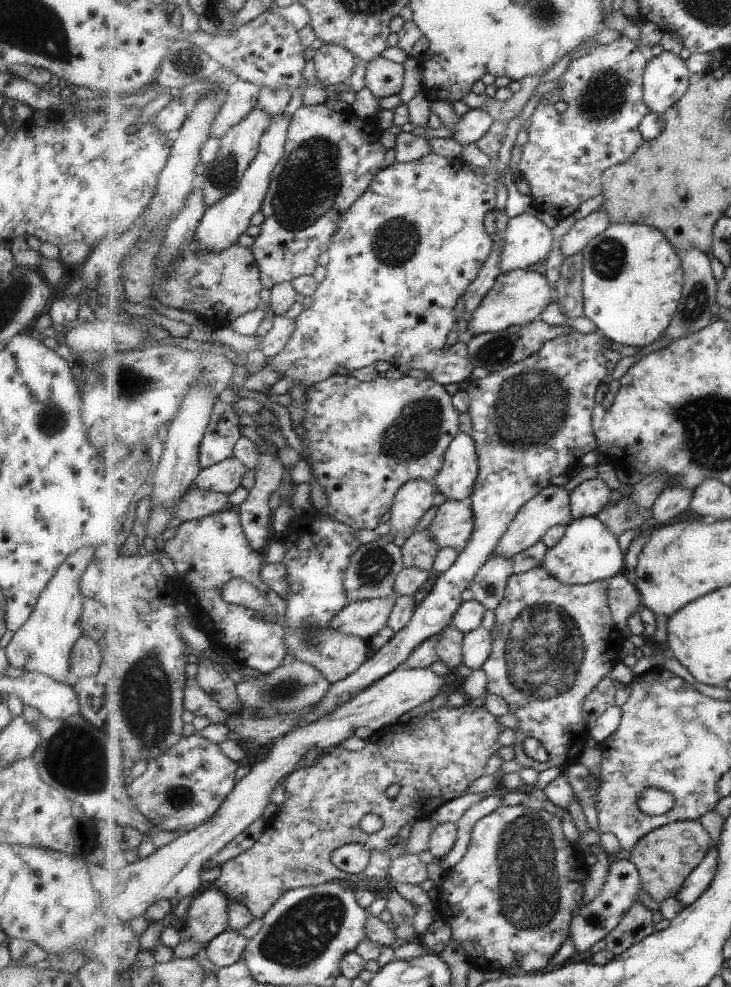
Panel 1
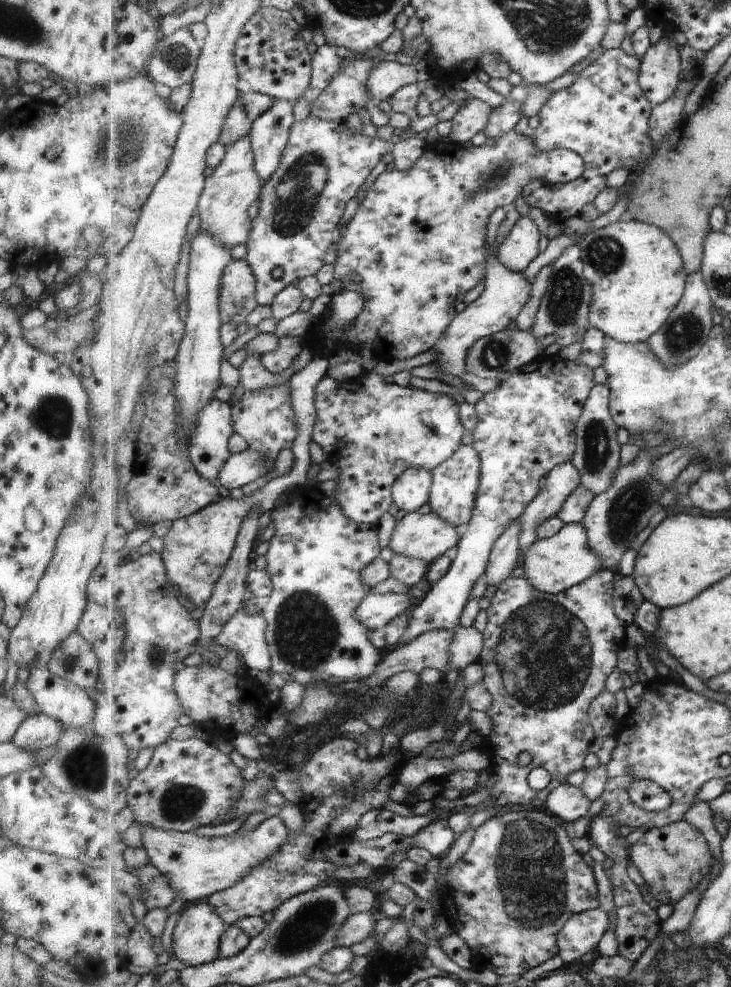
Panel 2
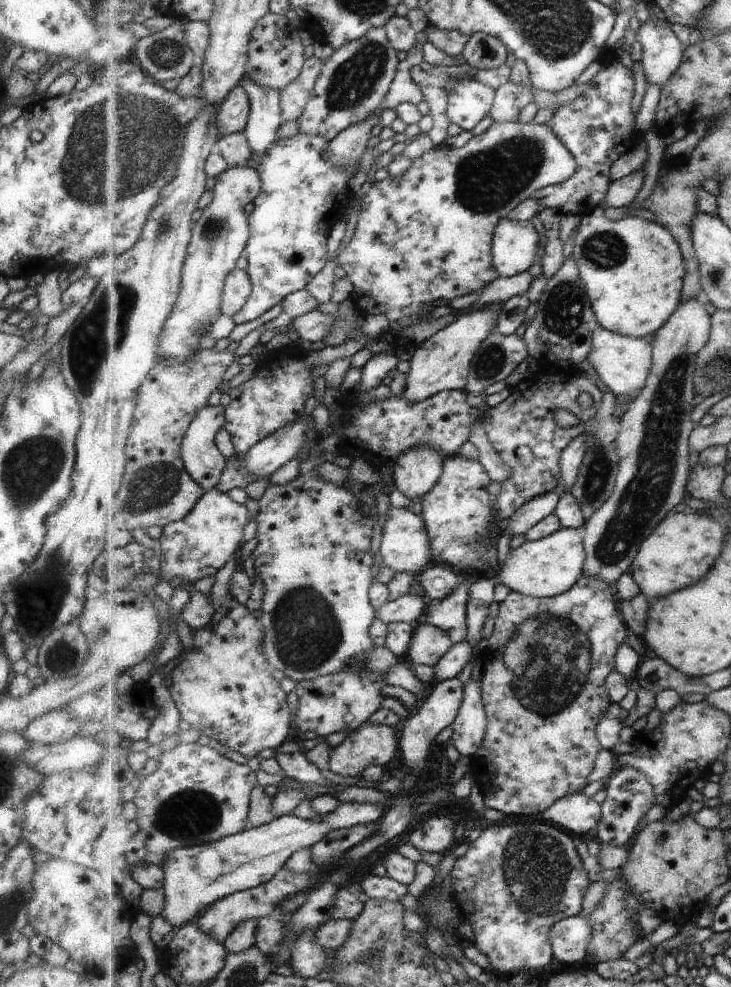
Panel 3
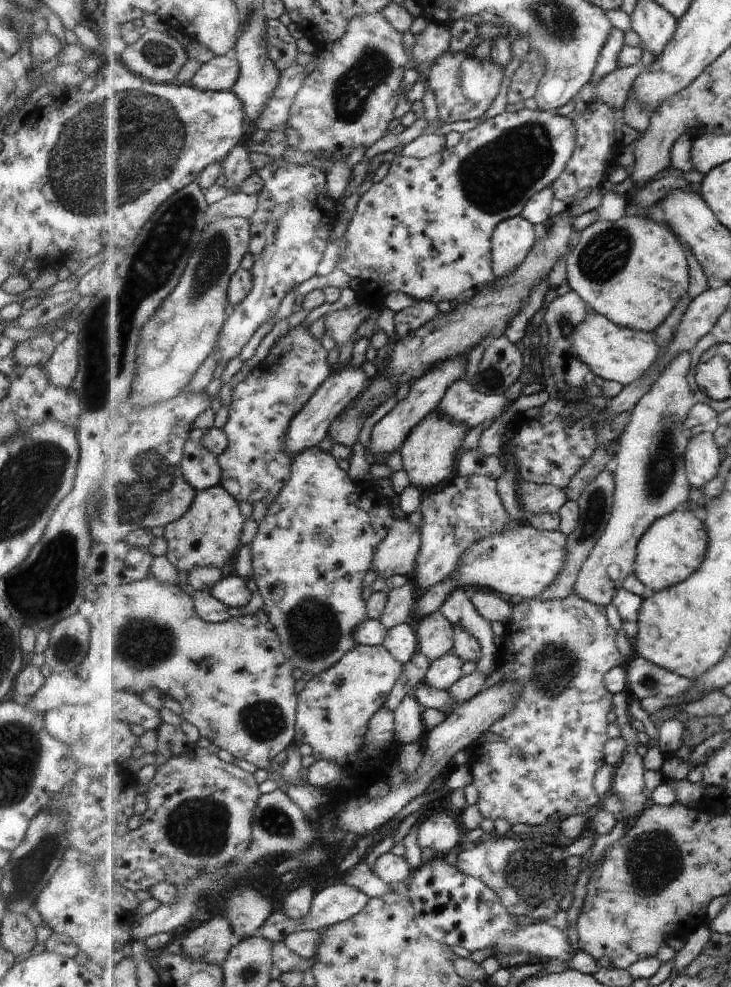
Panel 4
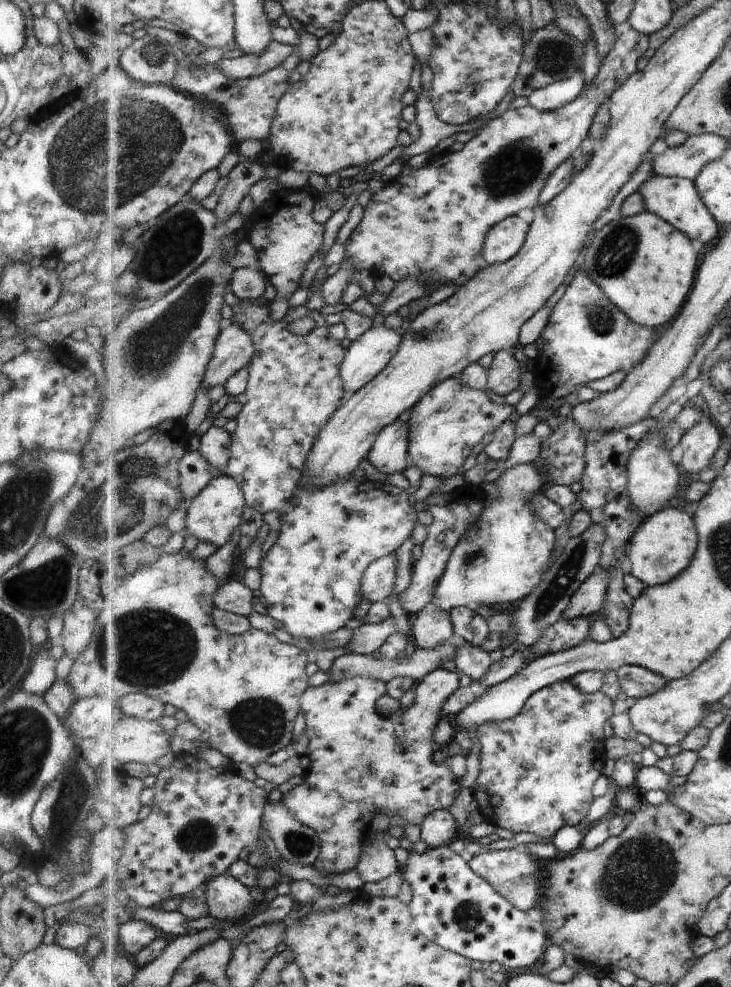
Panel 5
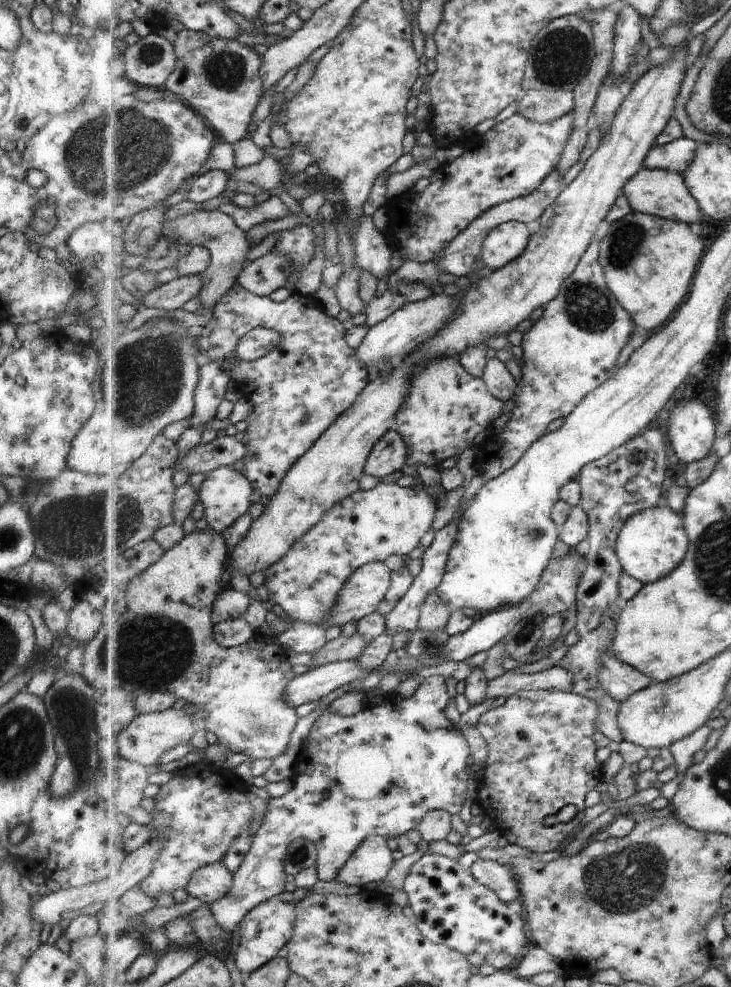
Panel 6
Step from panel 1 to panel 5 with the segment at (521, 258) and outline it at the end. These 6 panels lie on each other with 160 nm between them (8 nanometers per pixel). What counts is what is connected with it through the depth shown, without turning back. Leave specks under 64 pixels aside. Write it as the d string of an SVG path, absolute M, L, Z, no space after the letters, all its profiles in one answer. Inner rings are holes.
M516 215L498 222L485 239L484 262L494 265L516 257L524 248L529 229L530 224Z

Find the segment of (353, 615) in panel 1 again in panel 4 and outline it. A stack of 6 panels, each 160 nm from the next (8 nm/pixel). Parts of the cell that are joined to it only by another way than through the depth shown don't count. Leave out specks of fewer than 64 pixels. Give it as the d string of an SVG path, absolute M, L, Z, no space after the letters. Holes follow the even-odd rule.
M521 524L516 529L505 529L502 533L493 533L489 536L473 542L464 552L463 561L460 562L460 569L444 581L438 582L425 591L423 595L417 598L415 610L423 616L427 616L441 610L449 595L458 588L465 590L487 589L504 598L509 596L521 596L523 599L536 599L552 585L562 573L565 566L565 561L568 558L568 537L559 531L542 531L533 525Z

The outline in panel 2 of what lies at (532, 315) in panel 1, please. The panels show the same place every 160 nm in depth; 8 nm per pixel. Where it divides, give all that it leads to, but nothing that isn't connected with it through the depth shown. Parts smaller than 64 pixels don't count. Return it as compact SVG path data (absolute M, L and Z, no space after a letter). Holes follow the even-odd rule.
M485 245L485 250L487 250L487 270L486 278L484 280L485 288L481 293L481 296L472 303L467 303L466 308L463 309L456 316L455 320L451 325L448 326L447 332L444 336L440 338L439 342L434 346L434 360L430 363L436 365L436 370L438 374L431 379L437 379L444 383L445 376L455 376L461 378L465 372L468 372L466 366L468 364L467 357L469 356L470 350L476 342L479 342L482 338L493 336L494 334L500 333L505 329L509 328L510 323L513 323L515 318L519 316L519 312L523 310L523 306L529 300L531 292L531 284L523 278L523 274L516 273L515 271L509 270L499 259L498 256L492 256L488 254L488 246Z

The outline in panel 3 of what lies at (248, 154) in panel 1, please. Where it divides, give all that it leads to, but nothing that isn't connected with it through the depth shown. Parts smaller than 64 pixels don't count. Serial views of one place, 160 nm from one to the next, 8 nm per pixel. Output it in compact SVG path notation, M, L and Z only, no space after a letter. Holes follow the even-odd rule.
M249 164L242 167L233 167L227 169L219 178L213 188L213 200L204 208L203 214L195 222L192 232L192 241L188 248L188 257L186 258L182 287L180 296L177 297L175 308L170 317L164 324L163 333L160 334L160 358L163 360L176 360L180 363L187 362L190 353L197 349L201 338L206 336L206 327L213 324L213 321L222 314L222 298L224 297L224 286L226 278L237 269L237 260L241 254L246 252L248 242L251 236L249 216L245 214L245 206L261 194L262 178L256 165Z

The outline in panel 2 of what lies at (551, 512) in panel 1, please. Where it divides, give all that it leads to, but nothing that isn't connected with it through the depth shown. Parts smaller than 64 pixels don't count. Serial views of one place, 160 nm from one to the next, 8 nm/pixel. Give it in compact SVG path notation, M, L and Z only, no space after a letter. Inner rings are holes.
M563 463L556 466L548 474L546 484L537 498L530 502L522 514L523 532L520 536L520 546L523 554L538 539L537 527L545 519L554 517L564 505L564 502L582 484L581 473L573 463Z

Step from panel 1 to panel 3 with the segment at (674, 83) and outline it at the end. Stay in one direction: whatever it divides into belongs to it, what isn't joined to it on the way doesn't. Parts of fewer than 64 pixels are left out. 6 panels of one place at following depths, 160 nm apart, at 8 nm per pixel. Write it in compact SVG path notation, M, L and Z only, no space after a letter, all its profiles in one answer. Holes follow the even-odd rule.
M649 16L648 21L640 23L637 34L644 50L640 63L645 78L661 90L670 76L679 70L686 47L671 30L668 22L657 16Z

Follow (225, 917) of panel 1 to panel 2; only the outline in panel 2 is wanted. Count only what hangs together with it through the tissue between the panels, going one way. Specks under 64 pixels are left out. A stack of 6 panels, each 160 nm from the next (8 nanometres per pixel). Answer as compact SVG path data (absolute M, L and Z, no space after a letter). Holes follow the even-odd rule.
M207 901L187 905L180 912L172 935L173 957L180 960L185 968L212 963L220 958L220 944L229 926L217 914L216 908Z

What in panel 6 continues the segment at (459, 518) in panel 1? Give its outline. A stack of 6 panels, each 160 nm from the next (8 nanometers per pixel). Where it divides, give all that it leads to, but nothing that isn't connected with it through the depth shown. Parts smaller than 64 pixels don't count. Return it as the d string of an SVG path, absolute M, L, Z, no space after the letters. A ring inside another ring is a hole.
M375 561L361 566L348 578L340 590L335 613L322 627L343 626L347 622L359 622L377 611L392 585L392 570L385 561Z

